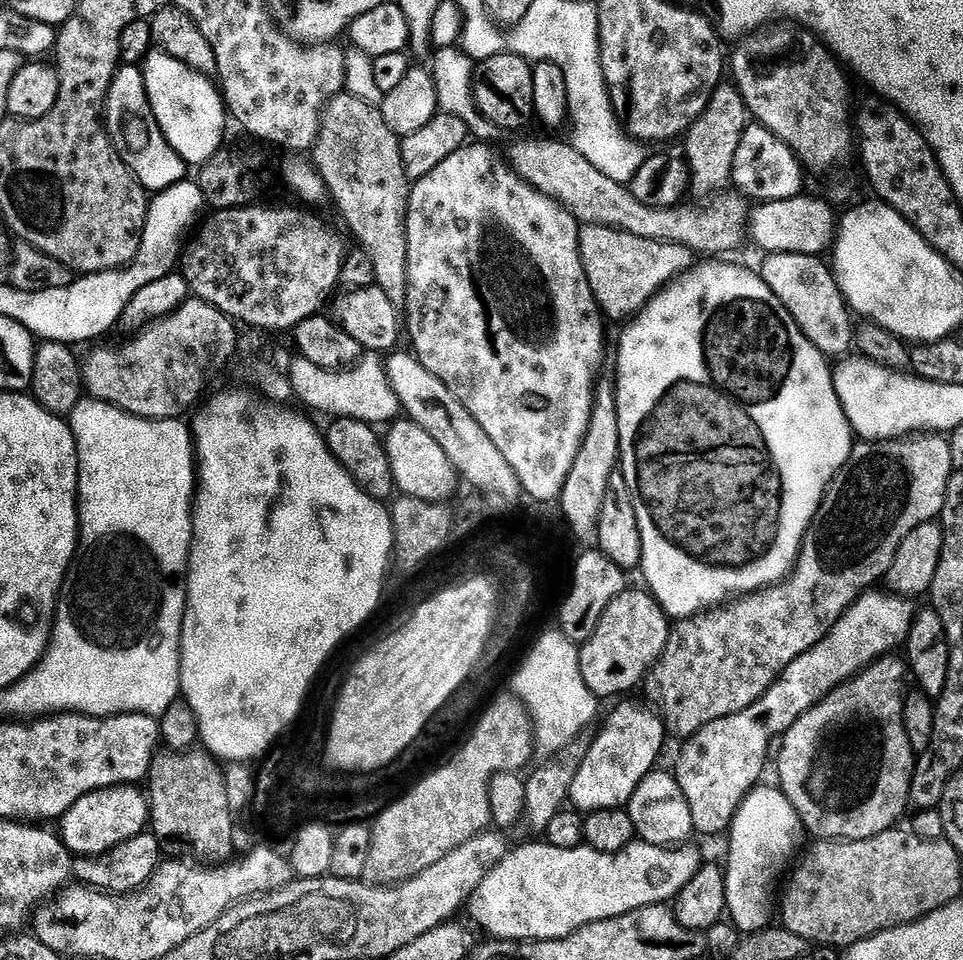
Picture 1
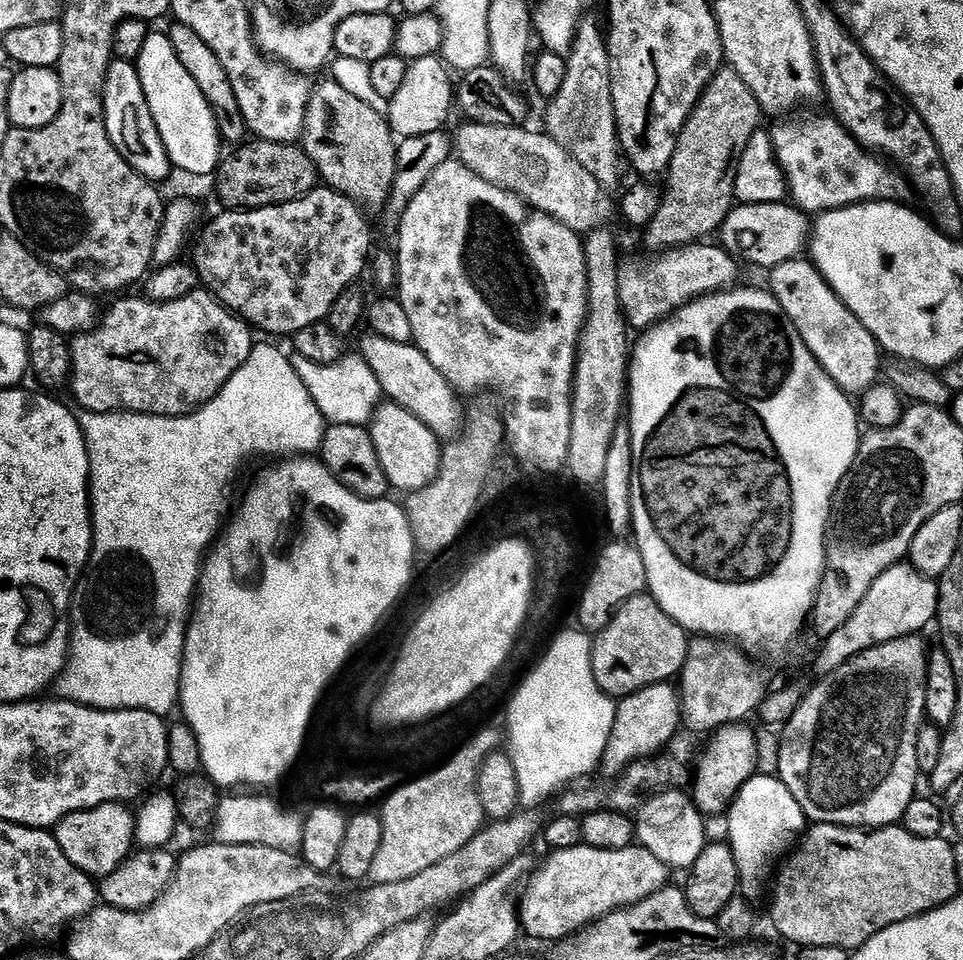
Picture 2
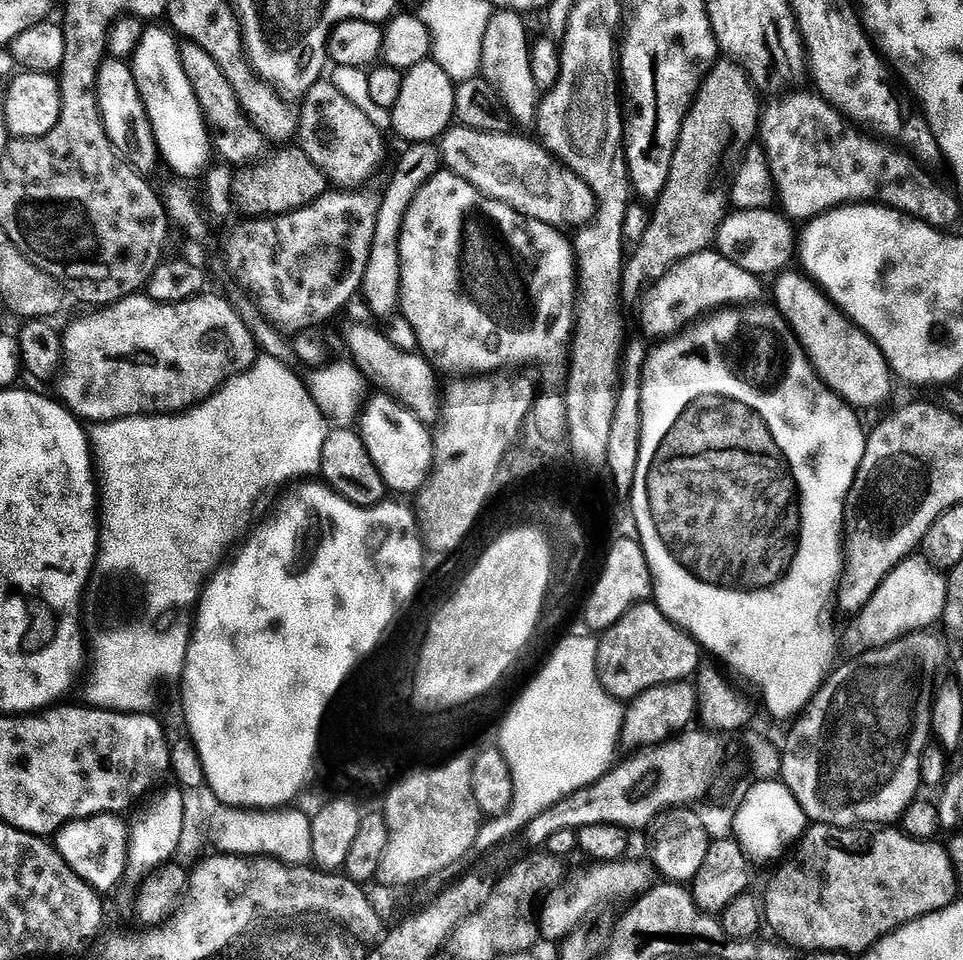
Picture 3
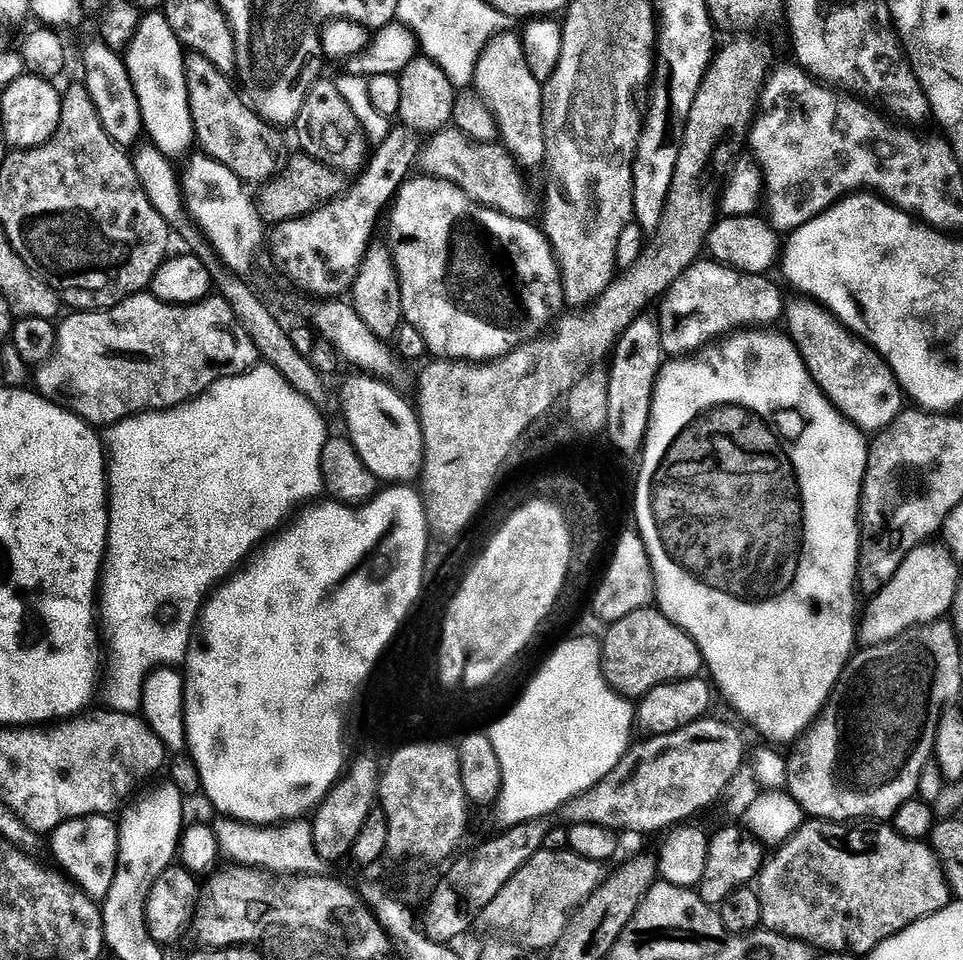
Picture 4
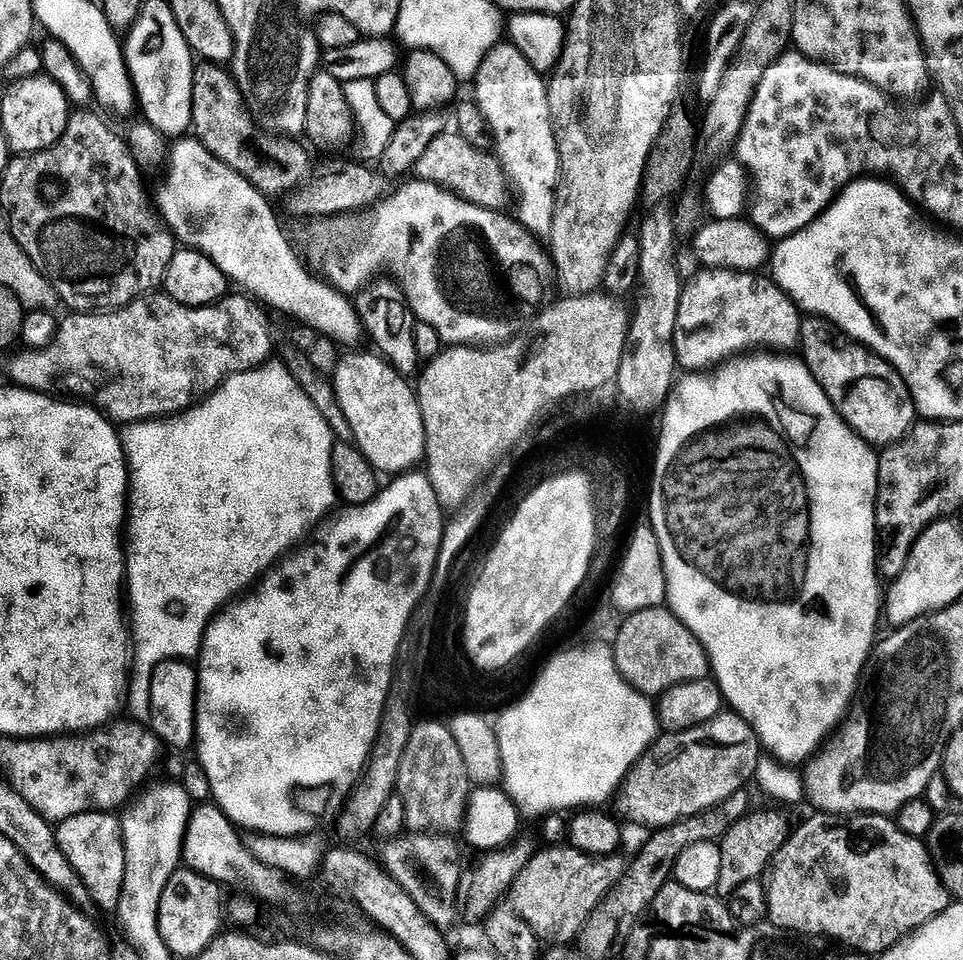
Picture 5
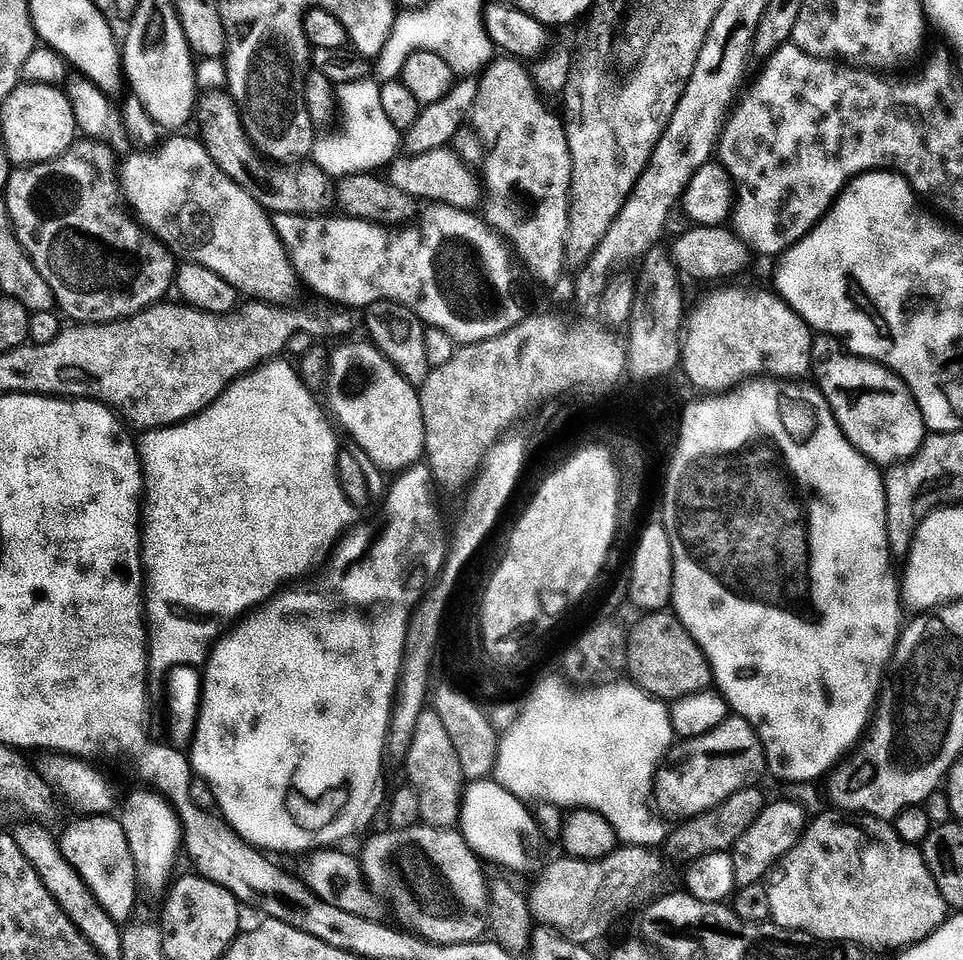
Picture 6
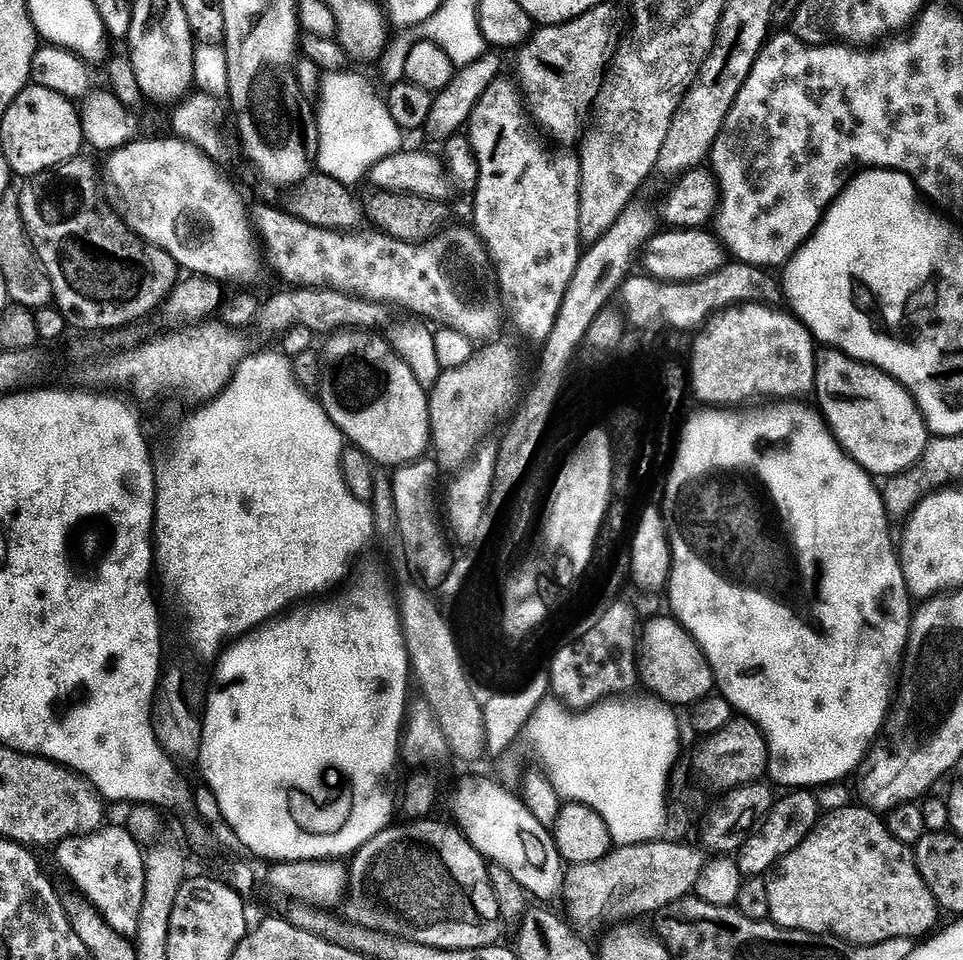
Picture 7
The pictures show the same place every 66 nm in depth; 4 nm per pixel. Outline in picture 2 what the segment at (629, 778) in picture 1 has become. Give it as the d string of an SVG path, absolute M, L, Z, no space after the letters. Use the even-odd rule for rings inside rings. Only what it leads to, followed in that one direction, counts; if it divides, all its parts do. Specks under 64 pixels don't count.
M671 683L651 684L634 694L623 697L616 705L616 717L604 751L602 772L619 777L625 768L657 755L660 747L671 745L682 728L679 691Z

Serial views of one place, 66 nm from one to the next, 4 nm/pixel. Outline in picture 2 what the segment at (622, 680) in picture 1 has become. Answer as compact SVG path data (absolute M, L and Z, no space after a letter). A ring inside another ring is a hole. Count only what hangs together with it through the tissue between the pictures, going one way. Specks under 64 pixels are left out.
M651 594L631 597L612 613L608 625L594 636L594 678L600 689L613 698L629 696L651 684L663 684L677 677L684 668L689 643L689 633L667 616Z

